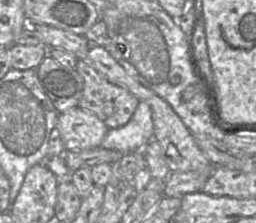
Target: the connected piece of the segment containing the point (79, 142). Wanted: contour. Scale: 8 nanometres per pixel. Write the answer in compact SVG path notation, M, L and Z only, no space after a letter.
M78 106L59 113L56 126L67 151L96 148L101 145L108 131L95 114Z

